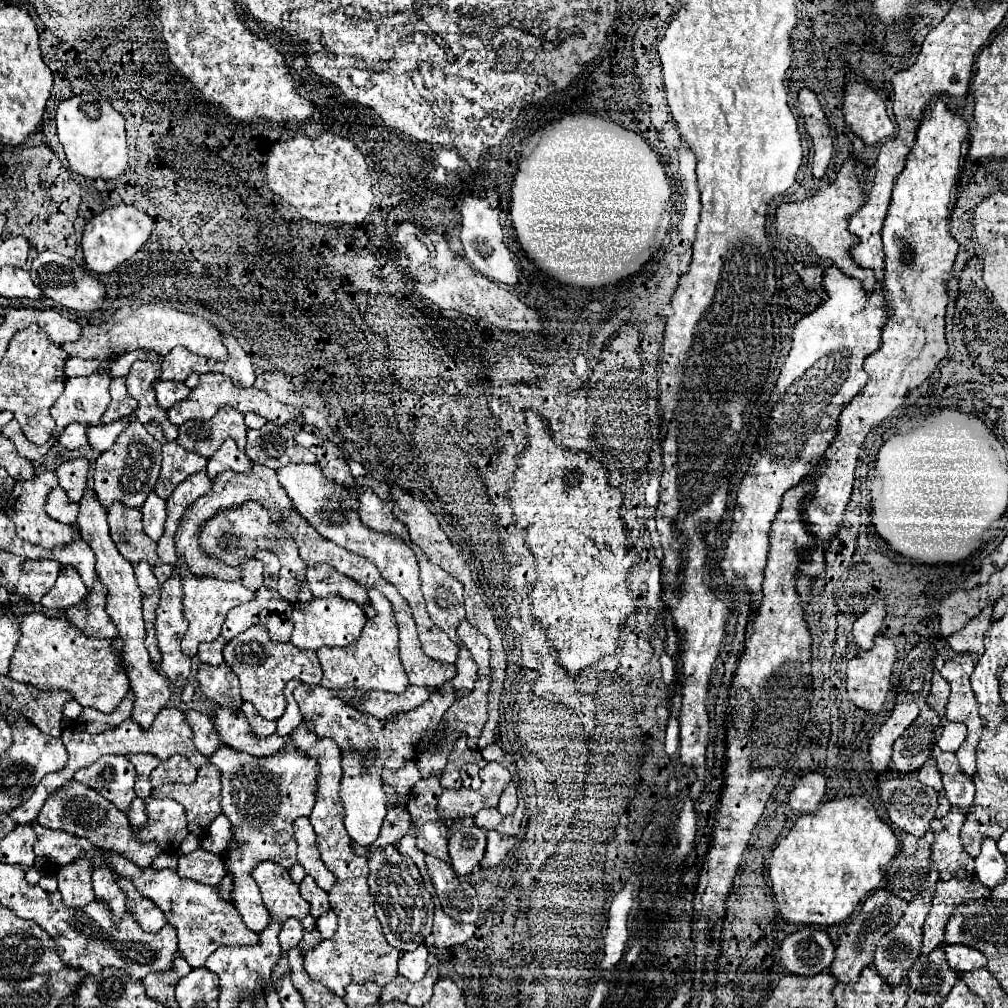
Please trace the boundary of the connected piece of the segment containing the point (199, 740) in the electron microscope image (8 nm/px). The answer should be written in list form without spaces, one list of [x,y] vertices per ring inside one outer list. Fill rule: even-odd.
[[[187,709],[185,717],[193,730],[193,741],[197,751],[211,757],[211,753],[215,753],[215,749],[221,745],[221,739],[213,727],[213,721],[195,709]]]

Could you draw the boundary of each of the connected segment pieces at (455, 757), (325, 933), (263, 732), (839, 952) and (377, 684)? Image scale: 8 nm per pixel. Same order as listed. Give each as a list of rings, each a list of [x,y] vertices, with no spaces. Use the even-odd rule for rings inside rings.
[[[459,737],[459,741],[455,743],[455,749],[451,751],[449,755],[449,761],[447,761],[447,767],[443,771],[443,779],[451,777],[451,779],[457,779],[459,777],[459,771],[465,763],[477,763],[477,765],[485,765],[483,757],[479,751],[471,751],[467,747],[467,741],[465,737]]]
[[[329,909],[327,913],[323,913],[323,917],[319,917],[319,919],[317,919],[317,929],[319,929],[321,937],[329,939],[329,937],[335,933],[335,929],[337,929],[335,911],[331,911],[331,909]]]
[[[243,703],[243,705],[241,705],[241,711],[245,713],[245,717],[247,717],[247,721],[249,721],[249,725],[251,725],[251,729],[253,729],[253,733],[255,733],[257,737],[269,737],[269,735],[275,733],[277,723],[263,719],[251,703]]]
[[[879,889],[865,899],[859,915],[853,917],[853,921],[845,927],[845,933],[839,937],[839,945],[835,949],[831,973],[839,983],[855,983],[859,979],[861,971],[865,967],[873,965],[873,953],[877,947],[877,941],[883,937],[883,933],[887,933],[895,925],[895,921],[899,921],[905,907],[907,907],[905,899],[895,897],[893,893],[889,893],[885,889]]]
[[[367,589],[369,599],[377,615],[367,619],[361,637],[347,647],[319,647],[315,653],[319,657],[323,679],[321,687],[341,689],[341,687],[357,687],[361,691],[387,691],[387,693],[403,693],[409,687],[405,669],[399,659],[399,643],[397,643],[397,623],[393,617],[391,603],[377,591]]]

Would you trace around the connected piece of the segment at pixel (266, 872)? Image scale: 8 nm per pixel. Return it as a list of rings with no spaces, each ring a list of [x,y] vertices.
[[[259,863],[251,877],[257,881],[263,903],[271,917],[283,923],[289,917],[303,919],[309,915],[309,903],[301,899],[299,885],[293,883],[289,871],[277,863]]]

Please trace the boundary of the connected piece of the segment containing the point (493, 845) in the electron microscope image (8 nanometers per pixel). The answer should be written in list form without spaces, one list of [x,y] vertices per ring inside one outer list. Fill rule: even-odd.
[[[489,831],[489,833],[487,833],[485,855],[483,855],[479,867],[483,867],[483,869],[497,867],[497,865],[503,861],[503,857],[511,851],[511,845],[515,845],[515,837],[507,837],[507,835]]]

